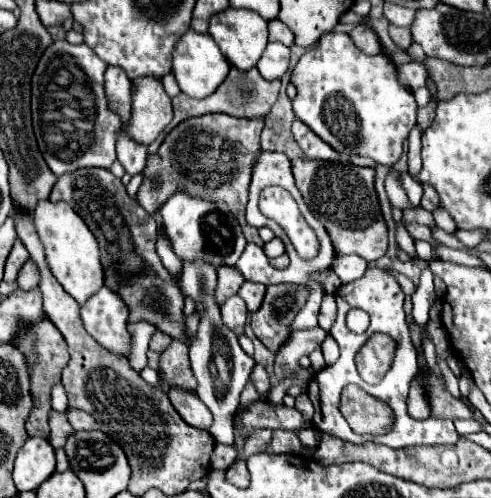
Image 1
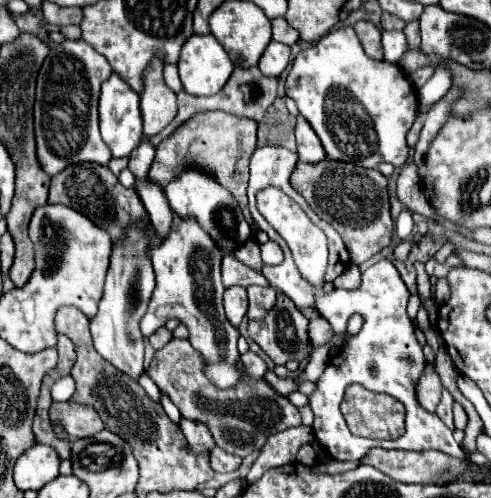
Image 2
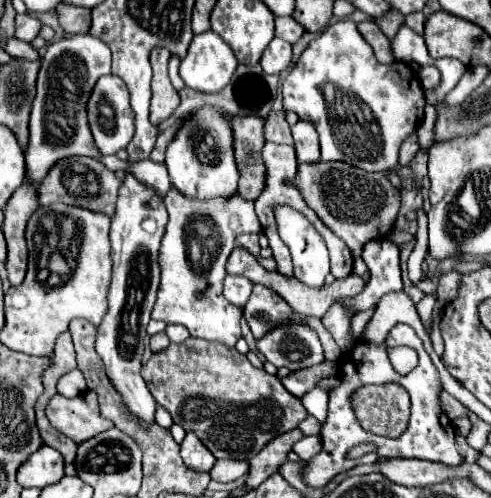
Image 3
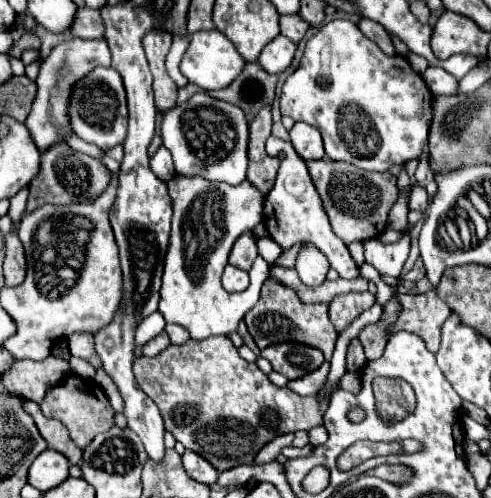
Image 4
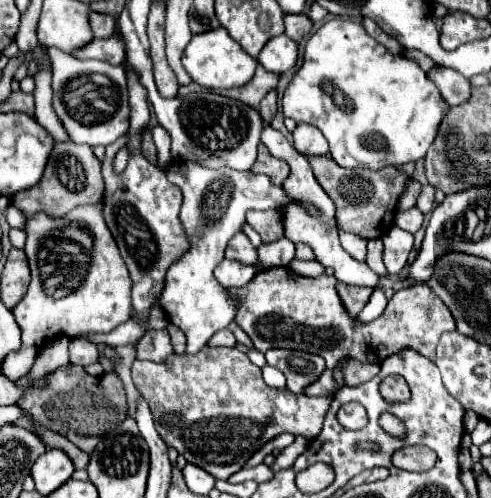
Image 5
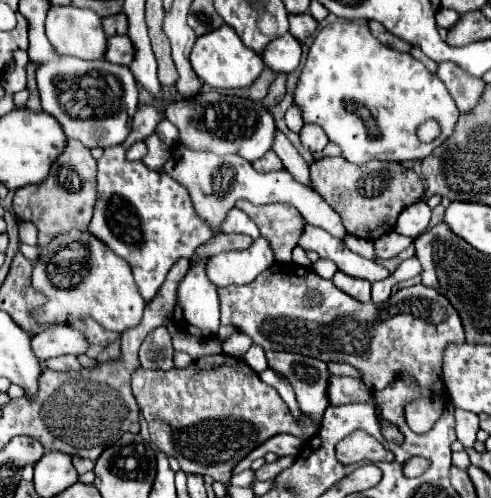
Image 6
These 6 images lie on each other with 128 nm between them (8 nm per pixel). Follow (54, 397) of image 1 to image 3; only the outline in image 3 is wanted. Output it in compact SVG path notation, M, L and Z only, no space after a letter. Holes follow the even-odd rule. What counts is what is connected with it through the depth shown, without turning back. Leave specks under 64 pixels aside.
M75 368L59 378L56 389L58 394L72 398L86 390L86 380L82 372Z

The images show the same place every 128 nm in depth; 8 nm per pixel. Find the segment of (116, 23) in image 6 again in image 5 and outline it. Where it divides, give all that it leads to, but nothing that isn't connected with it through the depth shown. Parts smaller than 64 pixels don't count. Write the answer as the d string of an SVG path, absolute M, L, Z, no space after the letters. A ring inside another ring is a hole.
M92 12L90 24L92 24L92 32L96 38L110 38L116 32L116 18L110 14Z

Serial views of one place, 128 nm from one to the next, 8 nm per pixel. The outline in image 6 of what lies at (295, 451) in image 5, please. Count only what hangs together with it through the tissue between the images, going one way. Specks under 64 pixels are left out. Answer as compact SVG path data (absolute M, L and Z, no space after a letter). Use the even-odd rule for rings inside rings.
M284 456L284 458L278 458L276 462L272 464L264 464L262 468L258 468L254 472L254 482L260 482L260 480L272 480L278 476L278 472L282 472L284 468L292 466L294 464L294 458L292 456Z

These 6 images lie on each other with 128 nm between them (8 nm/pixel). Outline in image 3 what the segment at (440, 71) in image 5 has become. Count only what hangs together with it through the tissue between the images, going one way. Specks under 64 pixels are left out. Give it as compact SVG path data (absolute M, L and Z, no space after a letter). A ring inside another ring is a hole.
M436 66L420 68L420 80L426 90L434 90L440 84L440 70Z

